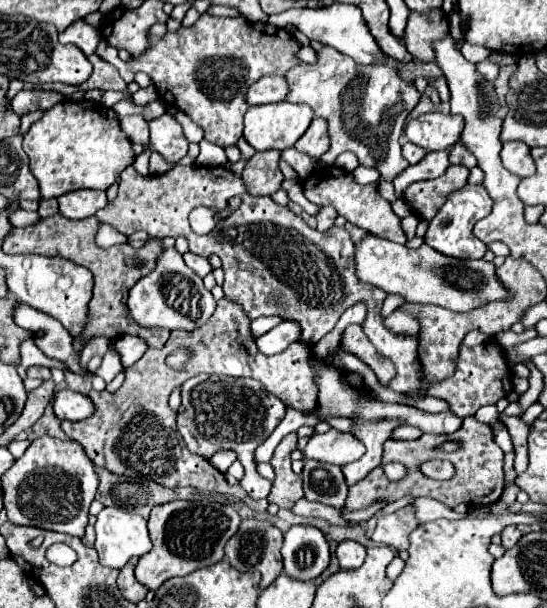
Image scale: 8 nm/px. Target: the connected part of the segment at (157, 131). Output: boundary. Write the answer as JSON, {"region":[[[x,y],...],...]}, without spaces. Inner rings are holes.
{"region":[[[169,113],[149,121],[151,127],[151,145],[155,151],[159,151],[169,163],[177,163],[181,157],[187,155],[189,141],[183,135],[181,125],[177,123],[175,117]]]}

